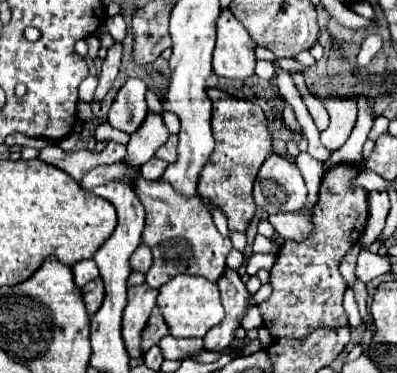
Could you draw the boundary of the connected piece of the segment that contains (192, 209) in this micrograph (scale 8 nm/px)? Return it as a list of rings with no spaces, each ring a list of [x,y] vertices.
[[[114,163],[110,167],[96,167],[84,175],[84,181],[80,185],[86,191],[90,191],[92,187],[124,177],[132,179],[134,191],[146,211],[146,229],[142,233],[142,241],[152,249],[154,255],[154,263],[146,273],[146,283],[158,289],[178,273],[200,275],[216,283],[226,271],[226,255],[232,249],[232,243],[228,237],[222,237],[218,233],[218,229],[212,223],[210,211],[204,207],[204,203],[198,197],[186,199],[186,195],[178,195],[178,191],[174,191],[170,183],[146,181],[138,171],[134,171],[132,175],[130,171],[124,171],[124,163]]]

